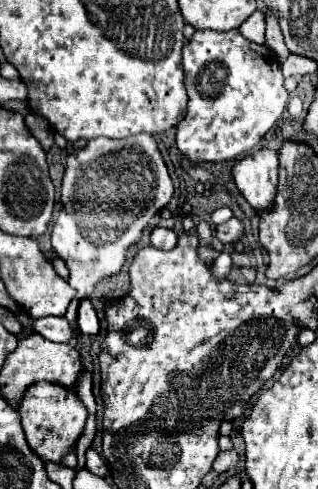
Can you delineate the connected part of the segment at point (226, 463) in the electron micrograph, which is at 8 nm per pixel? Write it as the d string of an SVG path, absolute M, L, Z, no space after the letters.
M230 450L230 452L220 452L218 454L218 458L214 460L214 466L212 466L212 470L216 470L216 472L228 472L228 470L232 470L232 468L236 468L238 466L238 462L240 462L240 456L238 456L238 452L236 450Z

